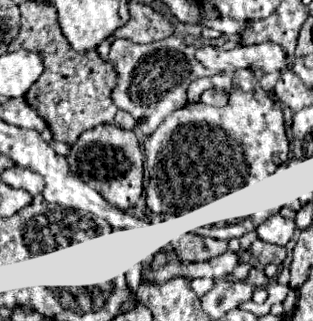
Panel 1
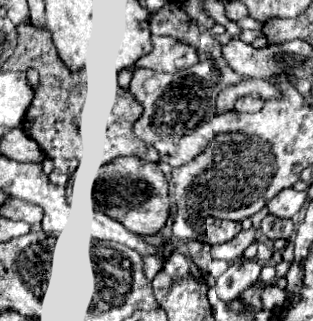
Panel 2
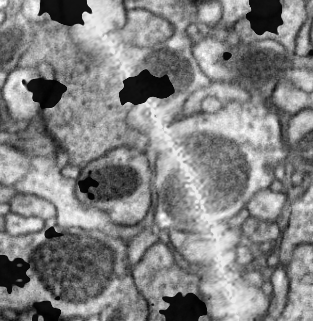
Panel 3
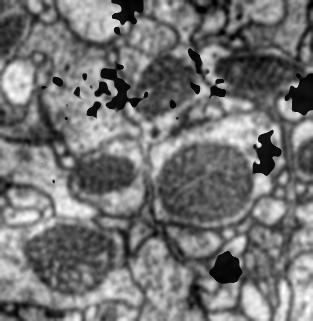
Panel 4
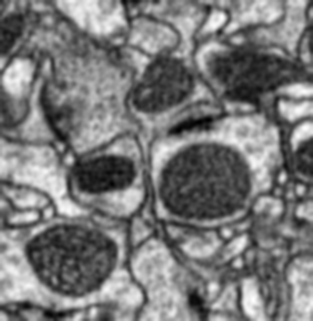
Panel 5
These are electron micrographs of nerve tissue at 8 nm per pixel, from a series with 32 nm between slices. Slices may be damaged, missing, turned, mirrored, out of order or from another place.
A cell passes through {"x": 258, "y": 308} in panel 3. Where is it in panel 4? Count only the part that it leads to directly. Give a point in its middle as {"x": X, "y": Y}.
{"x": 254, "y": 304}

